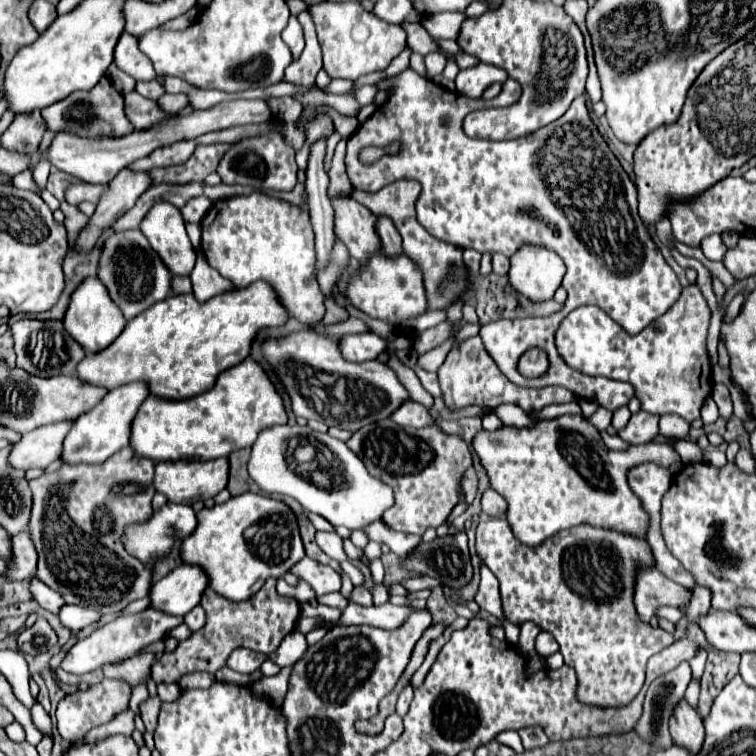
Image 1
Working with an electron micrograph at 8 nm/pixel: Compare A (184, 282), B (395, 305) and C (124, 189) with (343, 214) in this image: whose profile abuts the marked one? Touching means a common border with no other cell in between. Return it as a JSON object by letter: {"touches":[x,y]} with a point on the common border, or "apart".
{"A":"apart","B":{"touches":[370,260]},"C":"apart"}

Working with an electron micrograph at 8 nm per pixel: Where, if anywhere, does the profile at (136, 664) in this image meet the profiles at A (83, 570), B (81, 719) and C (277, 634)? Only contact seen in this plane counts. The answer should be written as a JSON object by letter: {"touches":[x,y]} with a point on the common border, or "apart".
{"A":"apart","B":{"touches":[118,680]},"C":{"touches":[151,667]}}

